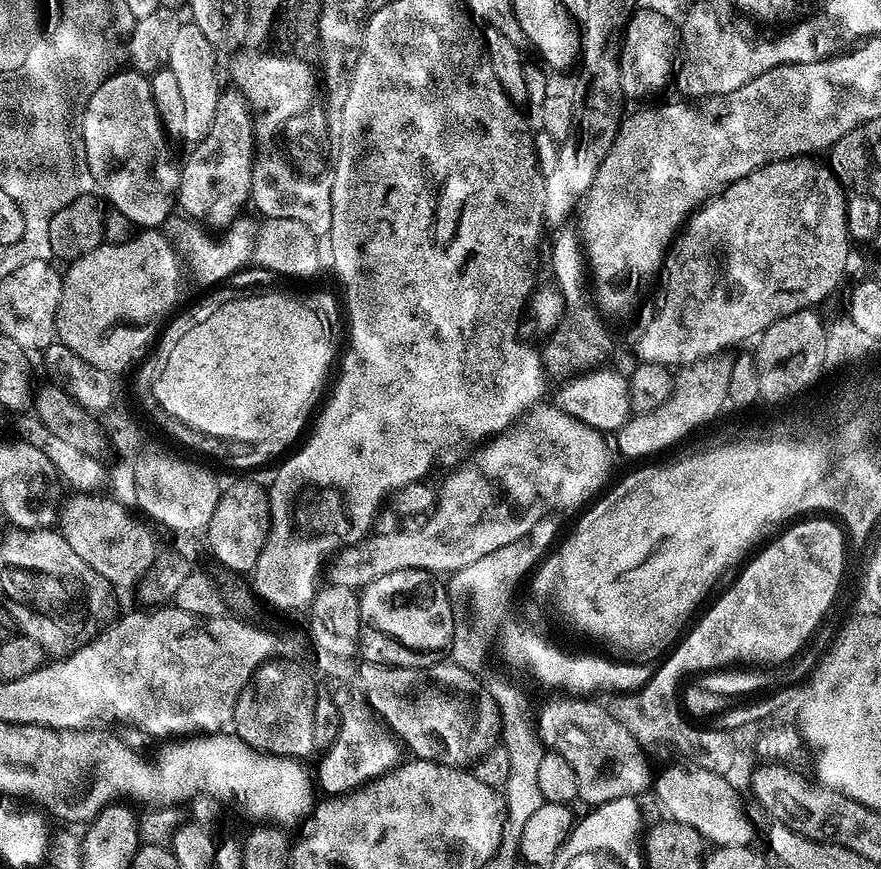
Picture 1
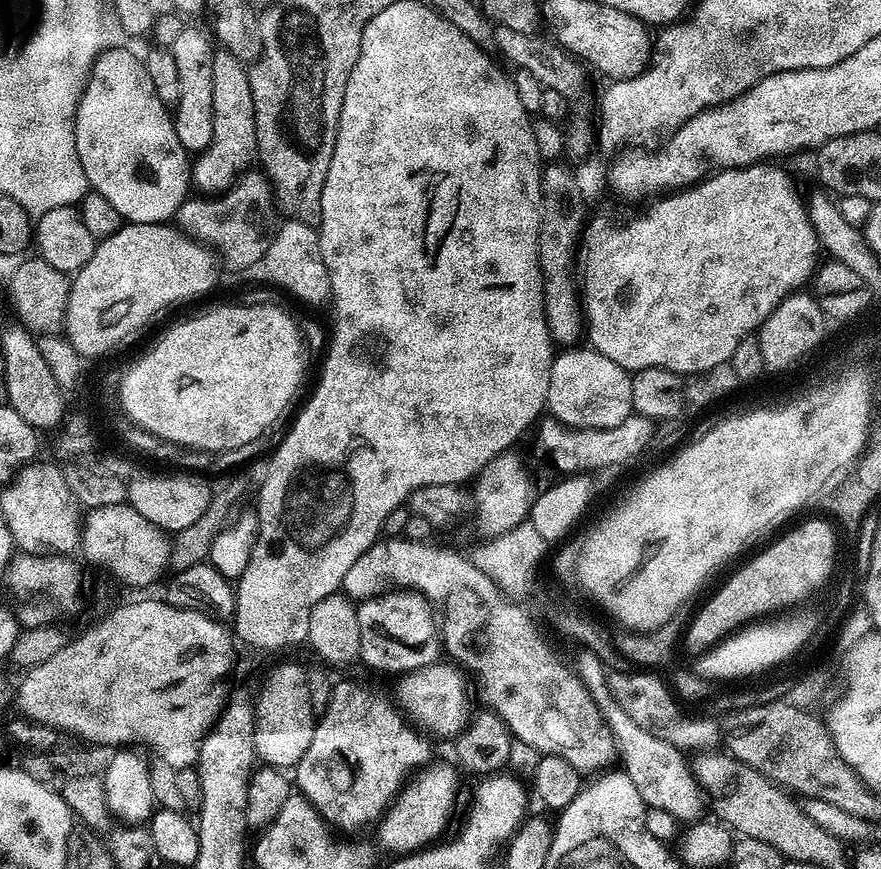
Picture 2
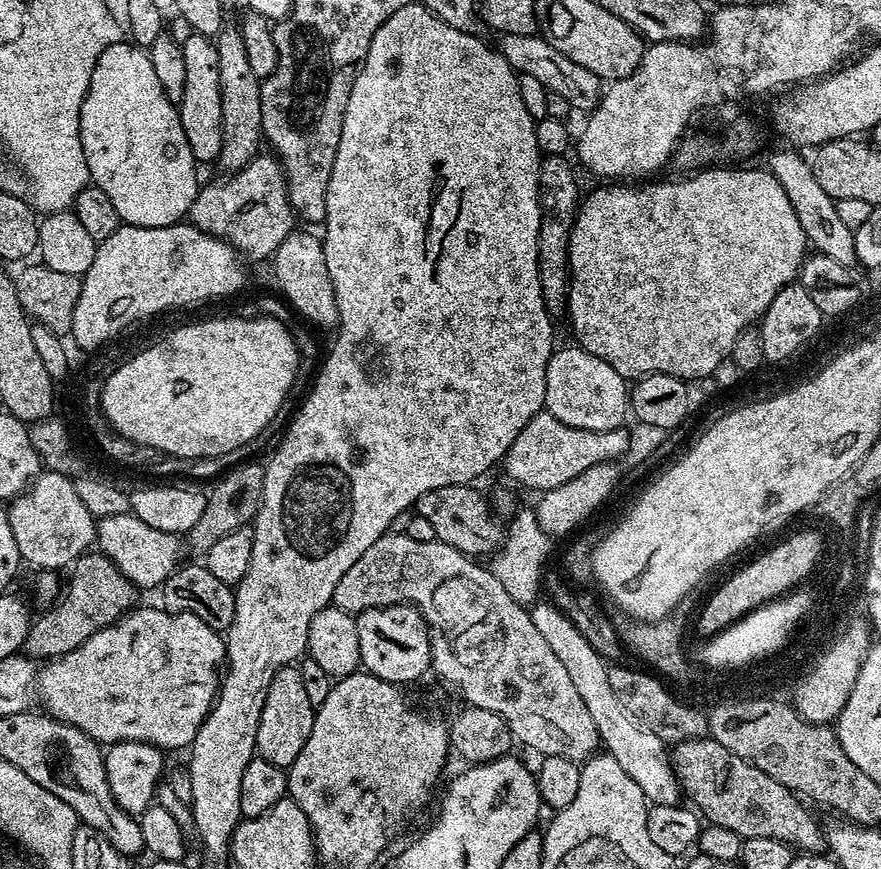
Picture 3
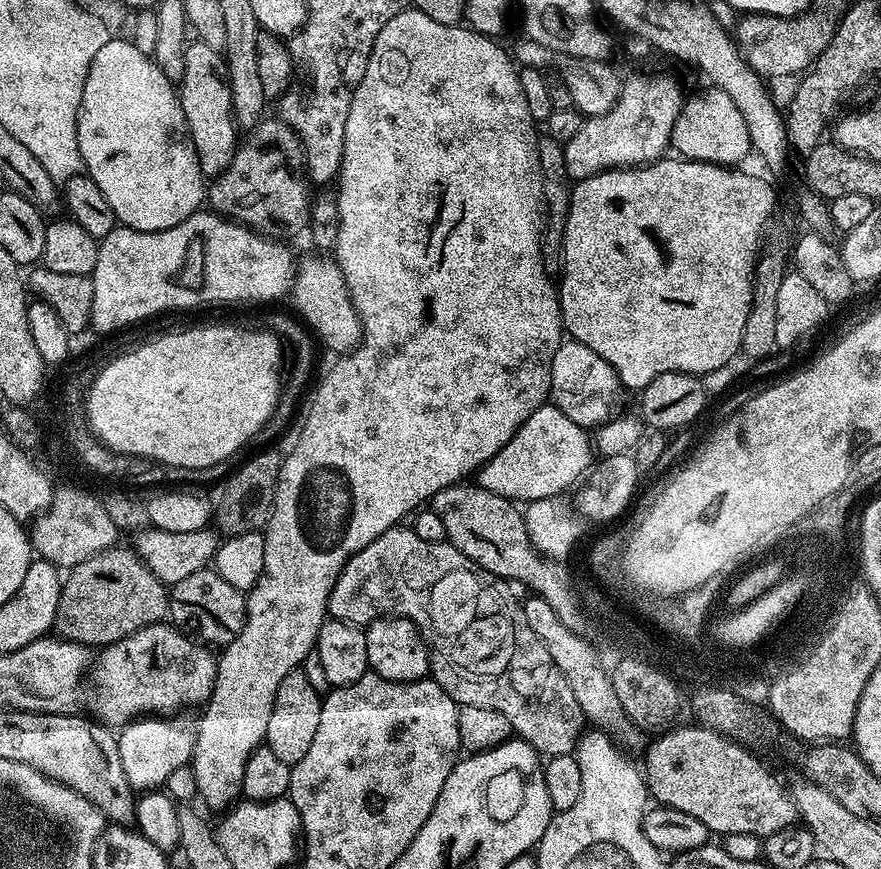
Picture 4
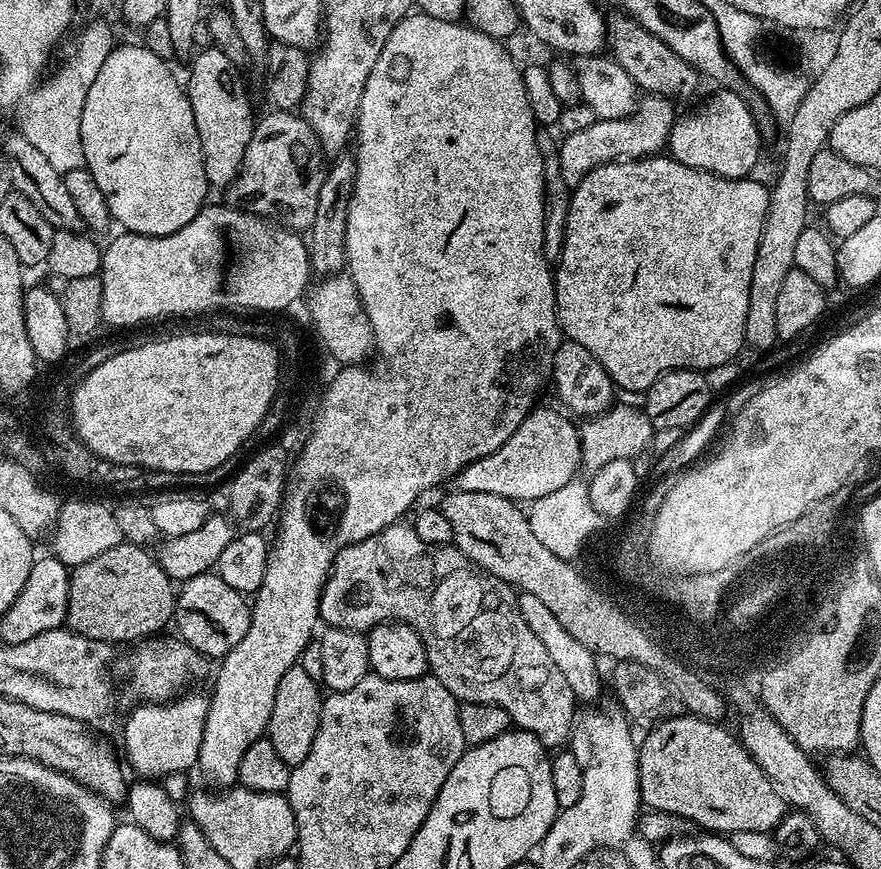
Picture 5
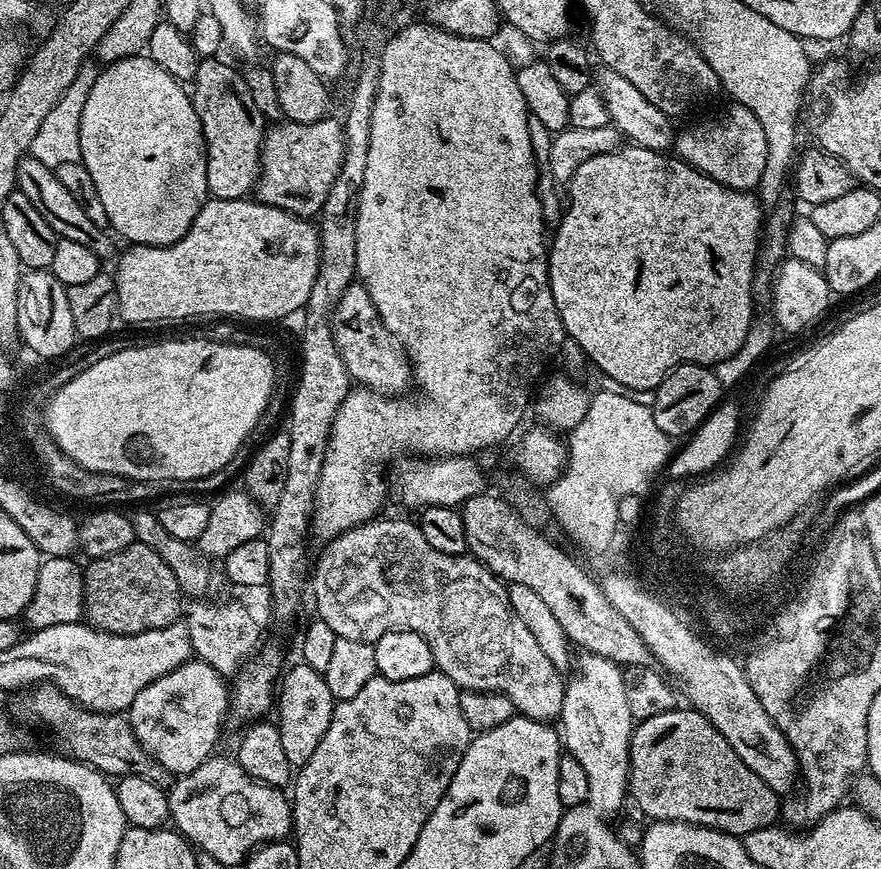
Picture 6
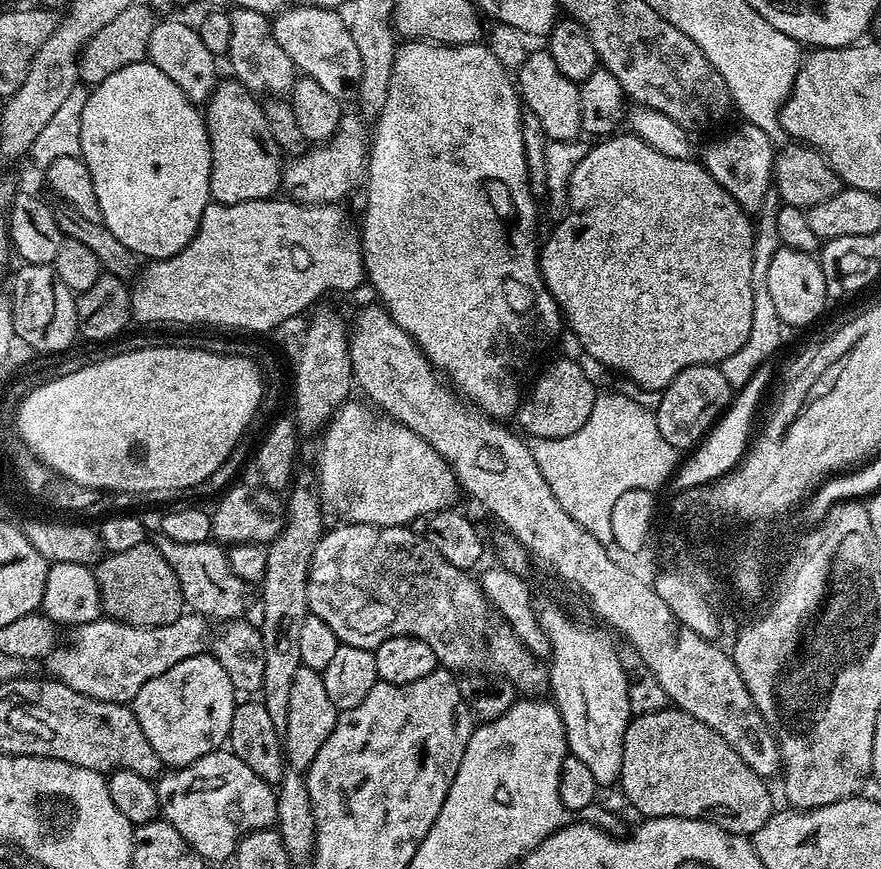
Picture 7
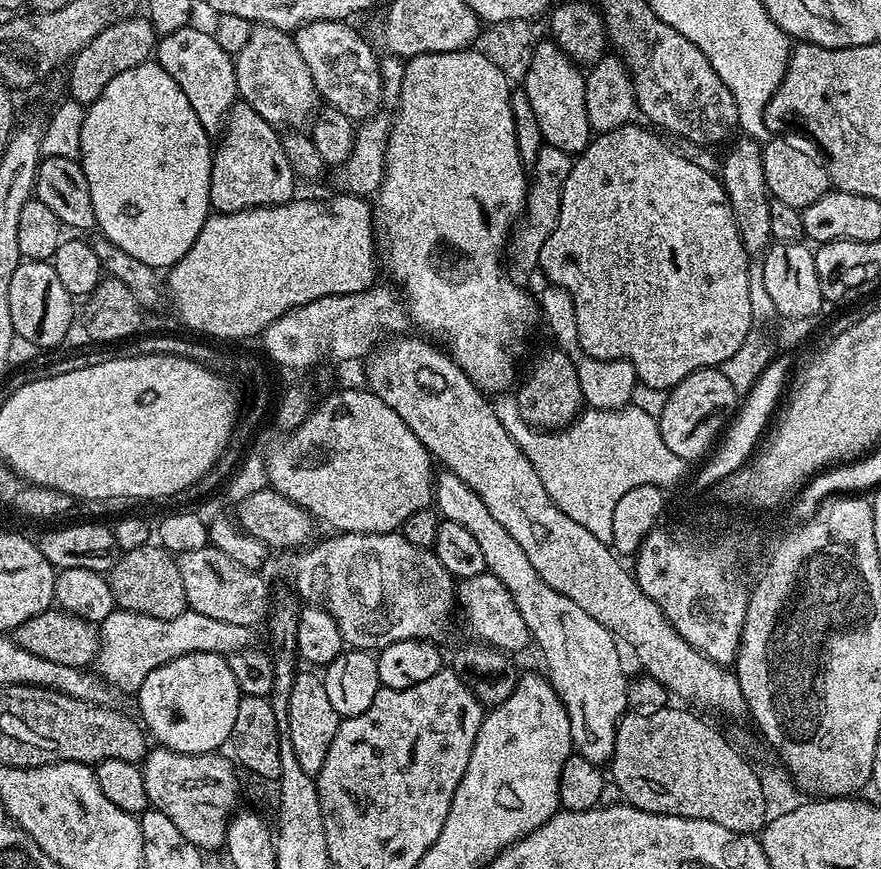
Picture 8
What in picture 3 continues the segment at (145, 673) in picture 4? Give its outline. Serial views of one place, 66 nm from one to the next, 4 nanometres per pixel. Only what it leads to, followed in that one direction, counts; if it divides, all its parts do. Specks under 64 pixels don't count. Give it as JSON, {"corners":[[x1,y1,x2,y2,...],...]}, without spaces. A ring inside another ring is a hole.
{"corners":[[137,606,124,613,115,624,86,638,82,646,47,661,39,669,34,692,37,697,40,695,39,707,55,720,77,726,86,725,90,720,120,720,127,740,132,740,132,732,136,732,136,738,160,736,160,740,164,740,164,750,187,749,190,744,188,724,203,724,216,703,226,659,227,643,223,635,197,615,169,612,160,606]]}

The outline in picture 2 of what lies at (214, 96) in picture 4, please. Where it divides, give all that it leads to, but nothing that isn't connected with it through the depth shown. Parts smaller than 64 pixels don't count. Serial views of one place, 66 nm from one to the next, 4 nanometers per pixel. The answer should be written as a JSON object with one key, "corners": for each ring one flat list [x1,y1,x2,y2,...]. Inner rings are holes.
{"corners":[[185,26,182,34,170,45,178,66,178,86,181,87,180,100,174,105,178,142,182,142,190,154,204,152,206,146,210,146,210,138,214,134,214,44,209,33,205,29,204,32,200,28]]}

